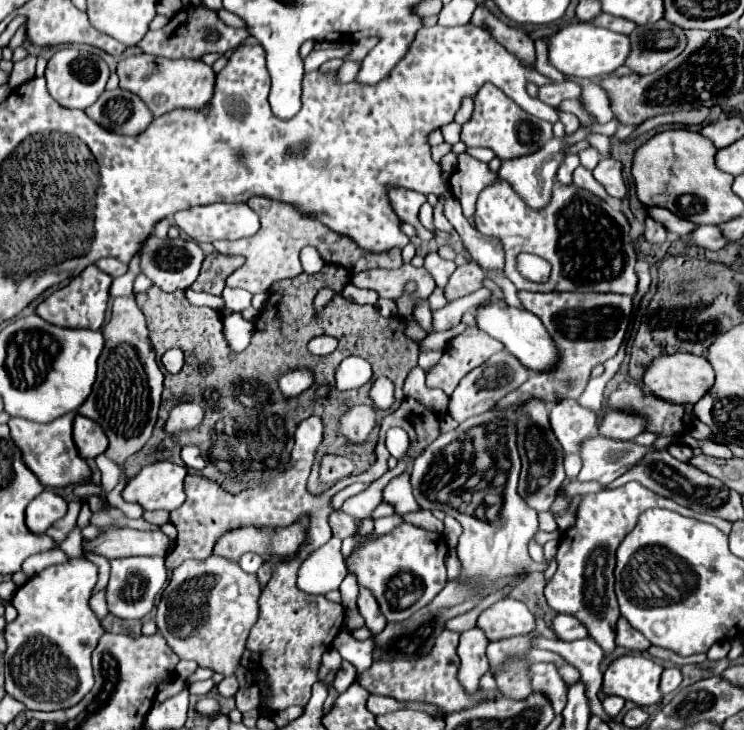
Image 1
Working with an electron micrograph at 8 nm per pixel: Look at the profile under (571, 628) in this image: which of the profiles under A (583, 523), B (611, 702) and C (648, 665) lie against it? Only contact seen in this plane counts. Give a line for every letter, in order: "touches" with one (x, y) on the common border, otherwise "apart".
A: touches (576, 619)
B: apart
C: apart

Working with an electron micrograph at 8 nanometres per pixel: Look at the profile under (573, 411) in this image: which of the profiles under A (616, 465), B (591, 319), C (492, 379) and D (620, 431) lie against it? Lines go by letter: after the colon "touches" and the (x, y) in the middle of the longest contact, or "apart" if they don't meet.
A: touches (583, 439)
B: touches (563, 399)
C: apart
D: touches (597, 426)

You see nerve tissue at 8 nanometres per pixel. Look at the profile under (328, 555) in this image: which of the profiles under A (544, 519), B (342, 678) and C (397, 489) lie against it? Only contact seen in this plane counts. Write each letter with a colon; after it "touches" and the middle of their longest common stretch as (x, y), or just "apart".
A: apart
B: apart
C: apart

